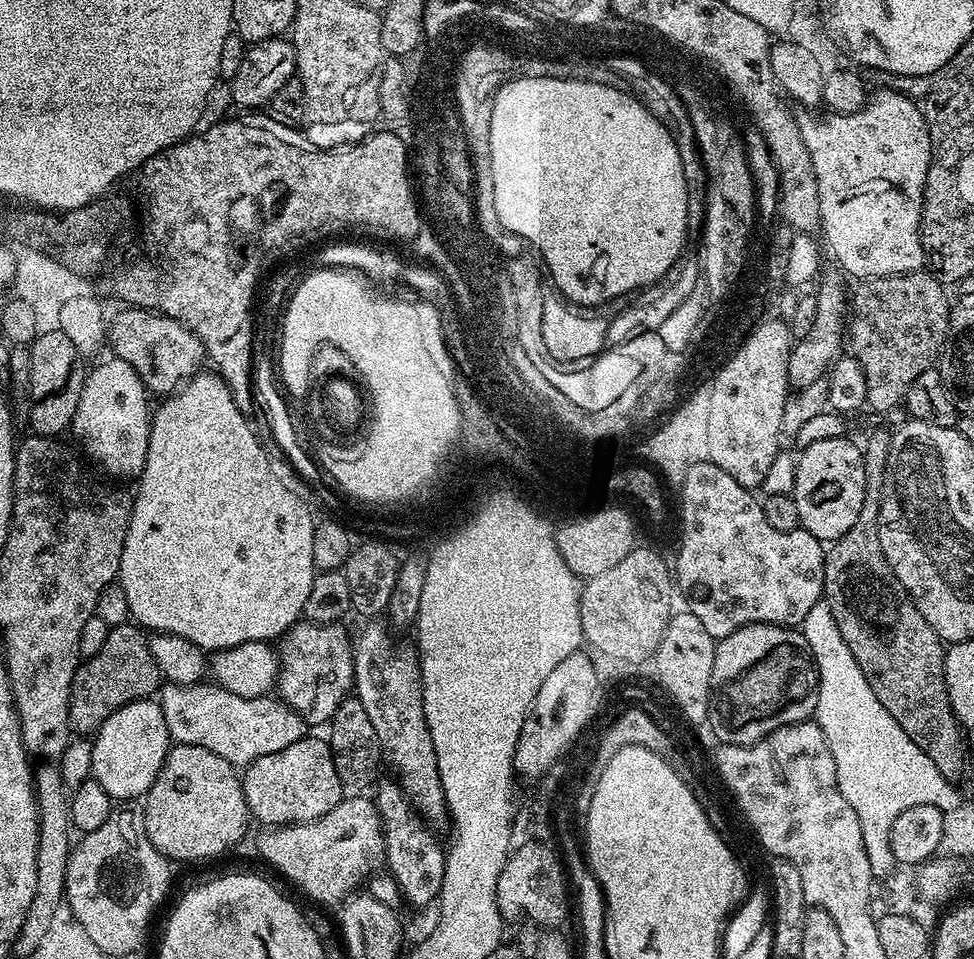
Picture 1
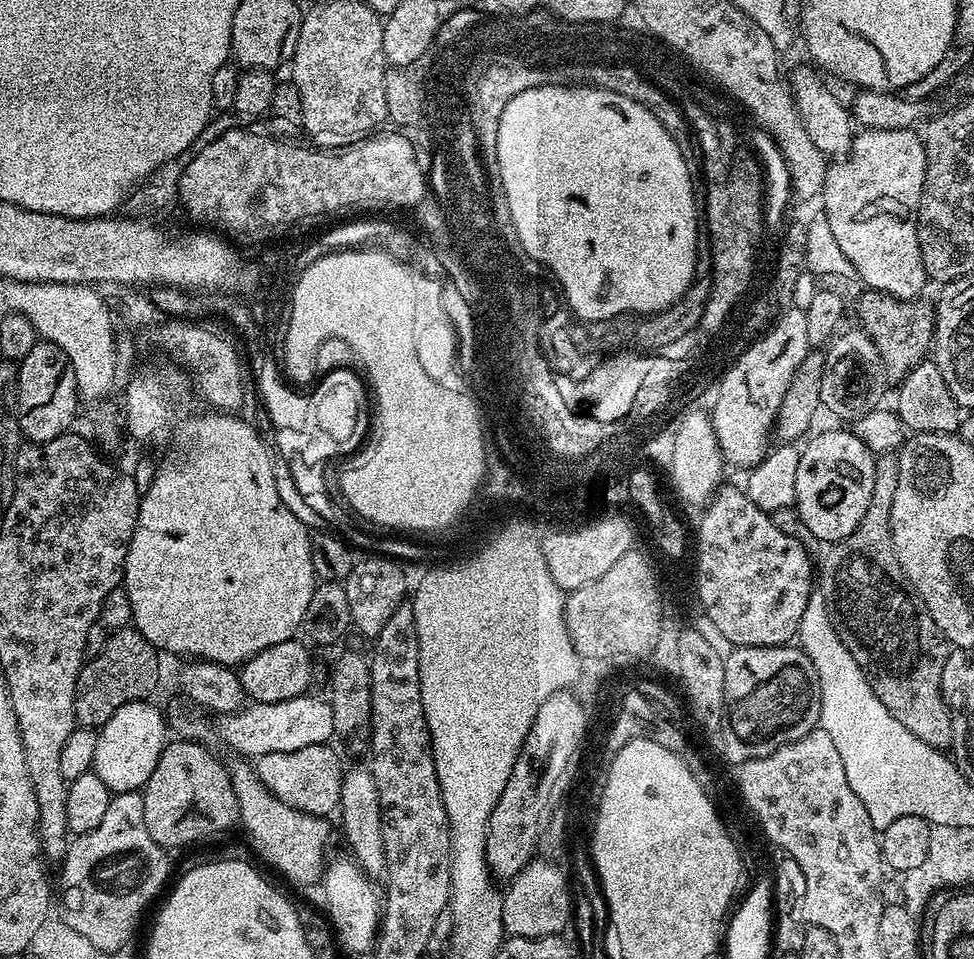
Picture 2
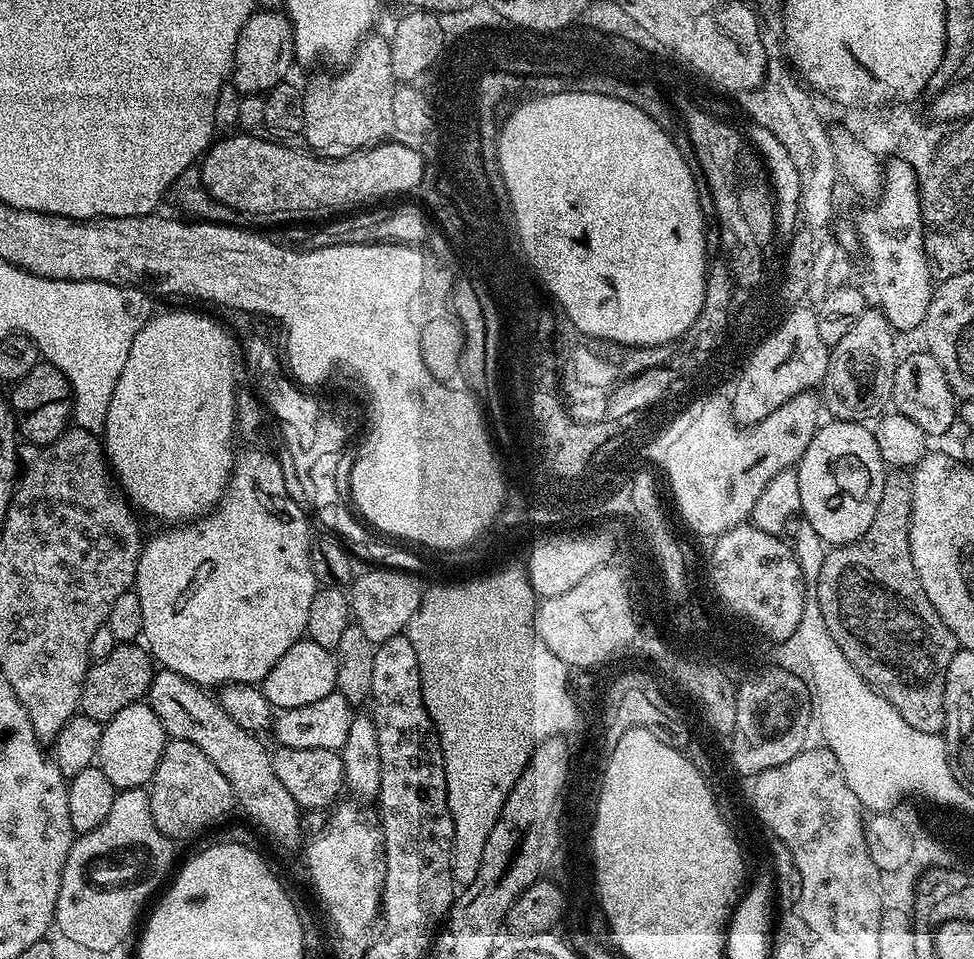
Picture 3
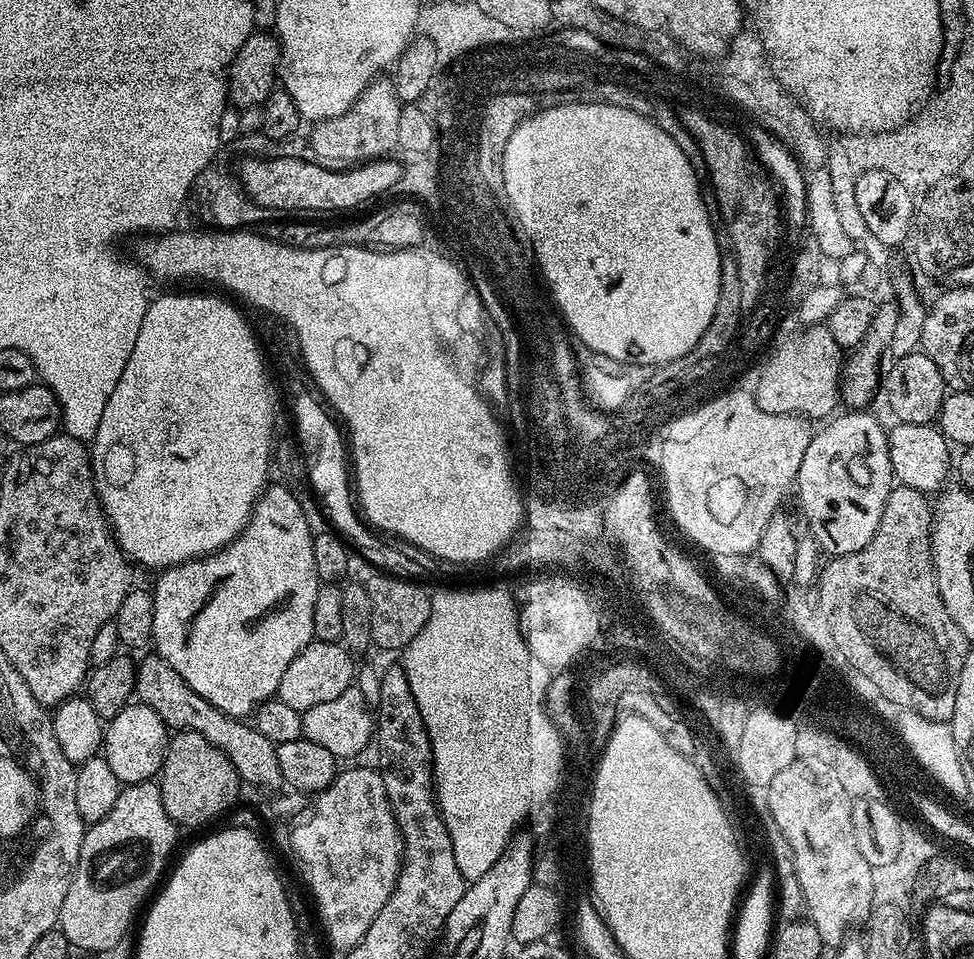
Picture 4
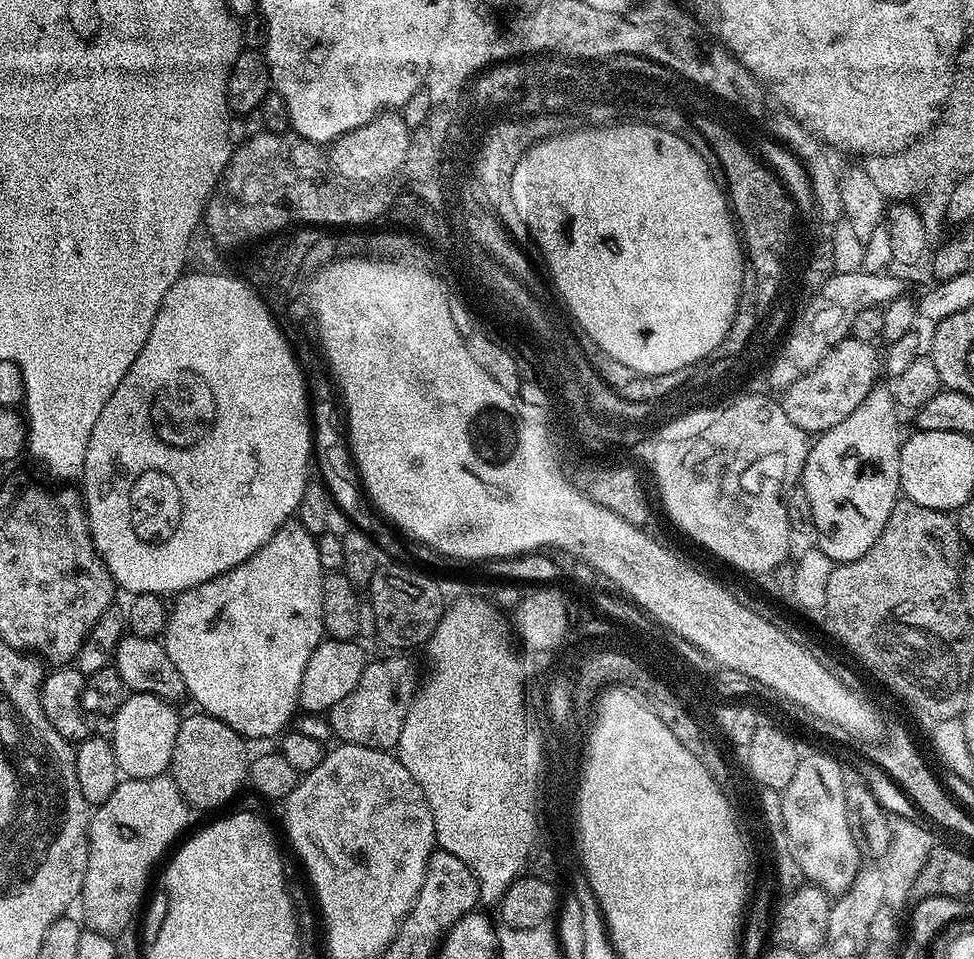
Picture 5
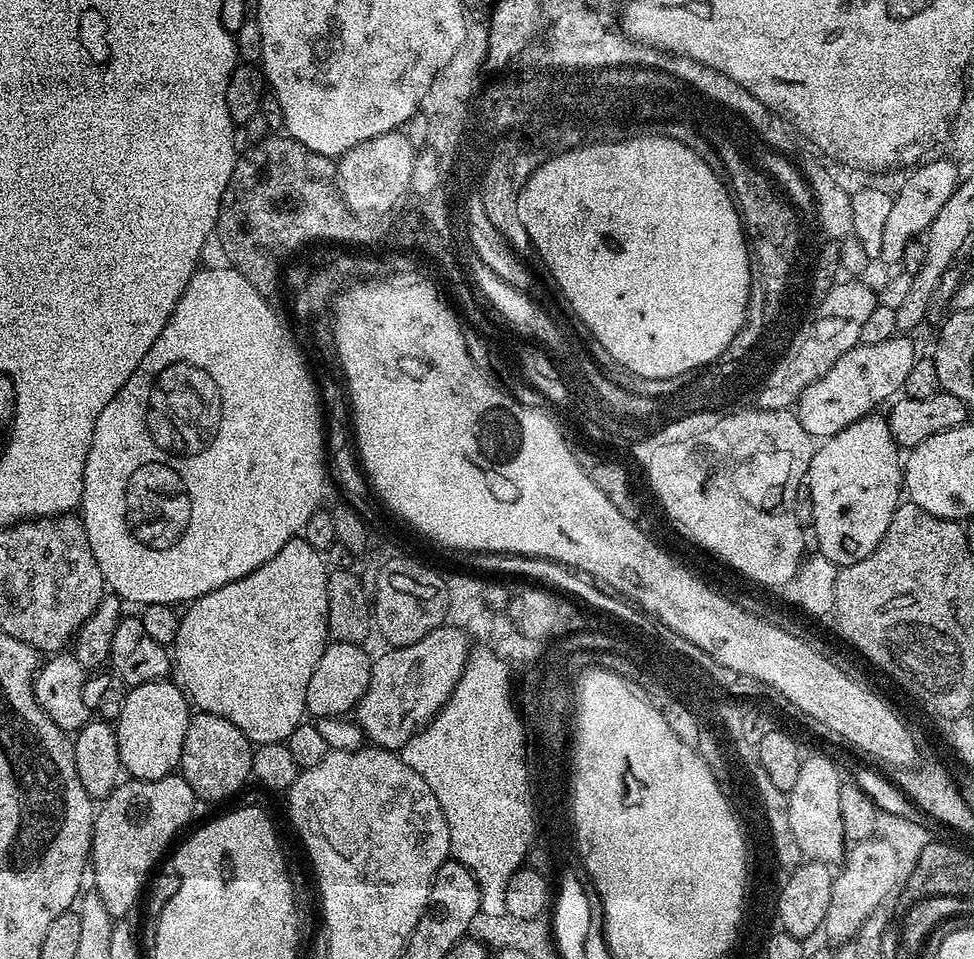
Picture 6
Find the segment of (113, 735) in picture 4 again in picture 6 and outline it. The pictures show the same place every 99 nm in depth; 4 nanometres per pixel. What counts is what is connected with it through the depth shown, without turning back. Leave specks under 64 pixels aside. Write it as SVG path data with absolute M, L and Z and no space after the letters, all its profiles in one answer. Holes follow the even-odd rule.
M171 679L151 680L127 689L122 714L114 722L118 738L118 754L121 769L133 780L157 780L173 775L180 767L182 742L186 738L186 730L190 719L190 701L179 683Z

